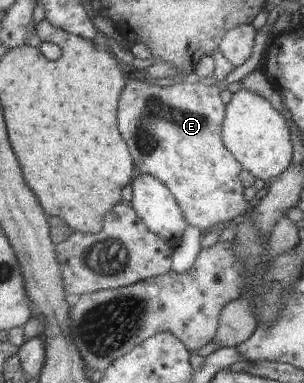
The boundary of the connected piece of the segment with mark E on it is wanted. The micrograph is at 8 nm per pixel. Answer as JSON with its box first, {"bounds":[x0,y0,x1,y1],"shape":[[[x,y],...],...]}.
{"bounds":[118,78,250,235],"shape":[[[129,78],[118,107],[119,130],[123,132],[137,172],[155,176],[162,181],[174,194],[175,201],[181,206],[189,226],[199,228],[203,235],[210,230],[232,224],[250,208],[243,200],[244,187],[239,179],[242,166],[222,144],[225,106],[219,98],[219,91],[218,86],[205,86],[195,79],[176,81],[172,86],[159,87],[149,79],[139,82]]]}

